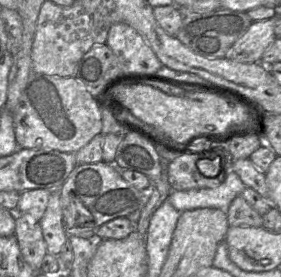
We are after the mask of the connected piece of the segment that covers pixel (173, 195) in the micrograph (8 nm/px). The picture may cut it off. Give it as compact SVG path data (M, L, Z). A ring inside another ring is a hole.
M231 170L216 188L172 190L167 200L179 212L197 208L216 208L227 214L232 200L242 194L246 187L239 175Z

